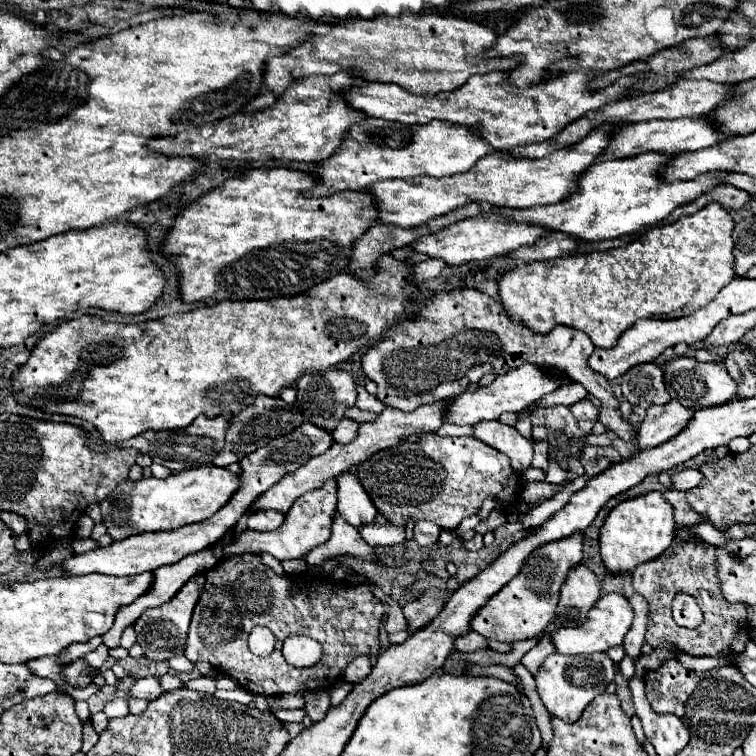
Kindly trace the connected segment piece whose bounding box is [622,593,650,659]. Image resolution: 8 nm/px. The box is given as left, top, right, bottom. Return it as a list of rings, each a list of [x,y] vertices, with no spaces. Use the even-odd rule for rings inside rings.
[[[634,593],[630,597],[630,603],[634,607],[634,623],[628,631],[628,635],[624,637],[624,651],[628,657],[632,659],[638,659],[640,657],[640,649],[644,645],[644,633],[646,633],[646,627],[648,627],[648,619],[650,619],[650,611],[648,611],[648,603],[644,603],[642,595],[640,593]]]

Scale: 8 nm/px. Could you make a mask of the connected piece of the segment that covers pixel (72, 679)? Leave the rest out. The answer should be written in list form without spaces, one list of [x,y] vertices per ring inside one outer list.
[[[74,661],[66,667],[66,679],[68,683],[72,685],[78,685],[78,687],[86,687],[92,683],[92,675],[96,673],[96,669],[92,669],[90,665],[86,665],[84,661]]]

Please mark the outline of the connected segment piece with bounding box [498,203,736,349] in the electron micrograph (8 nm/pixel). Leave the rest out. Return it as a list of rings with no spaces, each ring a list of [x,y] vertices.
[[[708,203],[698,213],[680,217],[676,223],[652,227],[624,247],[548,259],[548,263],[522,263],[506,271],[498,281],[500,303],[516,323],[524,323],[536,333],[548,333],[556,325],[568,325],[584,331],[596,347],[612,349],[620,335],[638,319],[678,319],[710,303],[724,283],[736,277],[732,229],[732,215],[718,203]]]

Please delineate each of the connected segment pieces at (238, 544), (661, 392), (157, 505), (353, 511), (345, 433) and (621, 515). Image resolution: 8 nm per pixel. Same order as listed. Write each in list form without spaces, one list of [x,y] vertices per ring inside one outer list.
[[[336,477],[328,479],[328,483],[324,483],[324,487],[308,491],[306,495],[302,495],[292,509],[286,513],[284,523],[276,529],[276,531],[252,531],[246,529],[240,537],[234,537],[234,541],[224,547],[224,557],[230,555],[242,555],[242,553],[270,553],[274,555],[278,561],[284,559],[298,559],[304,557],[310,549],[322,545],[328,535],[332,533],[332,519],[336,515]]]
[[[642,363],[628,369],[622,375],[622,393],[632,405],[650,407],[664,405],[670,401],[664,381],[656,381],[656,375],[662,375],[662,369],[654,363]]]
[[[204,465],[188,471],[180,471],[166,479],[142,479],[124,481],[116,491],[100,503],[102,523],[114,541],[146,531],[174,531],[184,525],[192,525],[208,519],[216,513],[238,489],[238,477],[228,469]]]
[[[344,473],[338,479],[338,515],[344,517],[352,527],[376,523],[378,511],[360,481],[352,473]]]
[[[342,419],[336,427],[336,431],[332,433],[332,437],[336,439],[336,443],[352,443],[358,435],[358,423],[354,419]]]
[[[660,491],[618,503],[600,529],[600,555],[610,573],[632,573],[640,563],[662,555],[676,537],[674,509]]]

